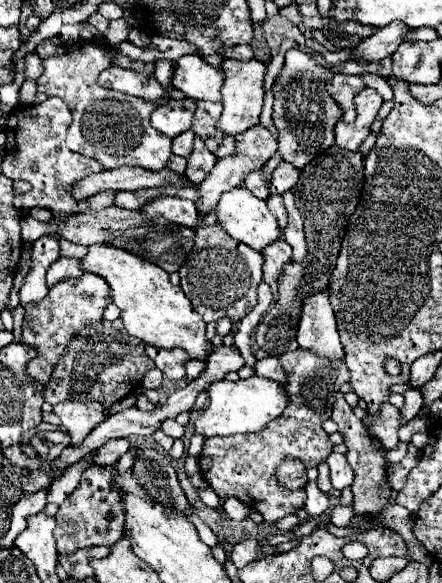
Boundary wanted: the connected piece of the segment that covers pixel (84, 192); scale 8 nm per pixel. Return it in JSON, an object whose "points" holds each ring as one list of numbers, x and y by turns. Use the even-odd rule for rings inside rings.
{"points":[[115,168,115,170,103,170,99,174,91,174,83,178,73,188,73,196,77,200,85,200,105,190,131,190,133,192,133,190,143,190,143,188,165,186,167,182,181,186,183,176,171,172,169,168,165,168,163,172,147,172,143,168]]}

